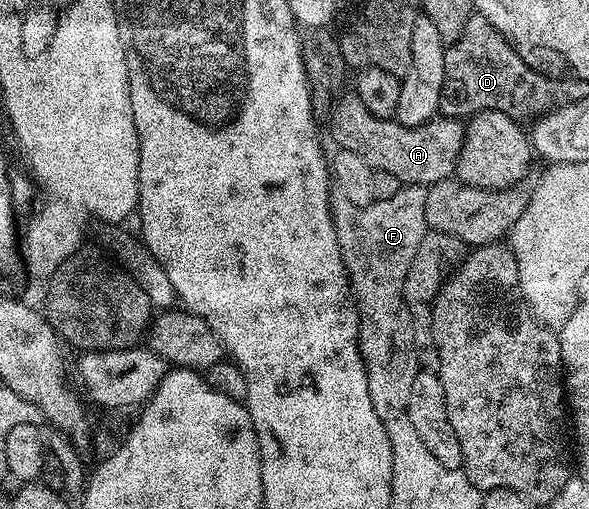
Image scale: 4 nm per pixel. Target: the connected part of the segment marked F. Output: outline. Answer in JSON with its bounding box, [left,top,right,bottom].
[331,185,429,421]

